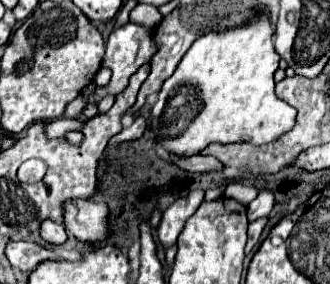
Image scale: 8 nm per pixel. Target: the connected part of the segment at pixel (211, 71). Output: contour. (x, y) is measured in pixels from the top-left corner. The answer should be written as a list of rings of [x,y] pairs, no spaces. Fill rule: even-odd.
[[[256,17],[250,25],[226,29],[220,33],[206,33],[194,41],[186,51],[176,71],[164,81],[158,101],[152,107],[150,131],[168,153],[178,157],[198,155],[208,143],[272,143],[284,133],[292,131],[296,121],[296,109],[280,101],[274,93],[274,71],[278,69],[280,55],[274,49],[274,27],[270,17]]]

